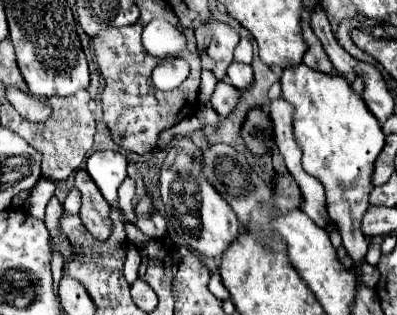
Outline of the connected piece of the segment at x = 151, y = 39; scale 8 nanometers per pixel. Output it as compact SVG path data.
M153 20L143 28L143 46L157 58L169 58L185 48L185 36L167 20Z

